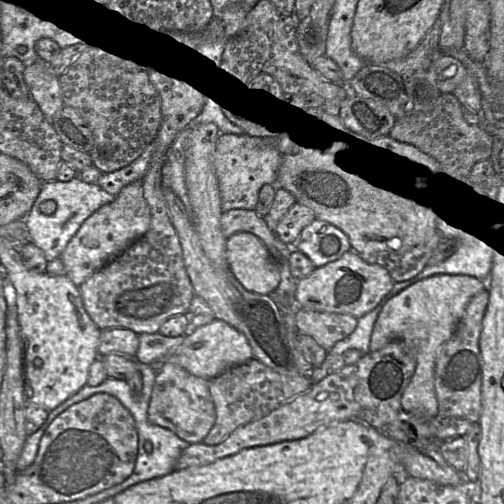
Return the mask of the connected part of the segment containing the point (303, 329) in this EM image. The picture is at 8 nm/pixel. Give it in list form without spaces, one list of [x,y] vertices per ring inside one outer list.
[[[296,307],[298,332],[311,336],[326,352],[355,329],[358,319],[349,314],[316,312]]]

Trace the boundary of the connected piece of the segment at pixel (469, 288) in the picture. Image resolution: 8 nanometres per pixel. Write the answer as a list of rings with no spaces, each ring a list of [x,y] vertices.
[[[438,274],[422,279],[390,298],[380,311],[370,338],[370,351],[394,340],[402,341],[416,358],[416,368],[401,397],[405,412],[433,418],[438,412],[434,390],[435,356],[441,344],[455,332],[470,300],[487,288],[487,281],[468,275]]]

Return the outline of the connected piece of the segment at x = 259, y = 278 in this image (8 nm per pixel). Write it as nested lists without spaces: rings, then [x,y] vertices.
[[[237,232],[227,239],[226,260],[234,277],[250,292],[268,295],[279,285],[279,262],[252,233]]]

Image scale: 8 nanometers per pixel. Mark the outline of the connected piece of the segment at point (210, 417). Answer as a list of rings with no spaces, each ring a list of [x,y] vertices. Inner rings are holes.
[[[162,362],[148,407],[148,420],[172,431],[190,444],[201,443],[216,420],[209,382],[210,380],[194,376],[177,364]]]

